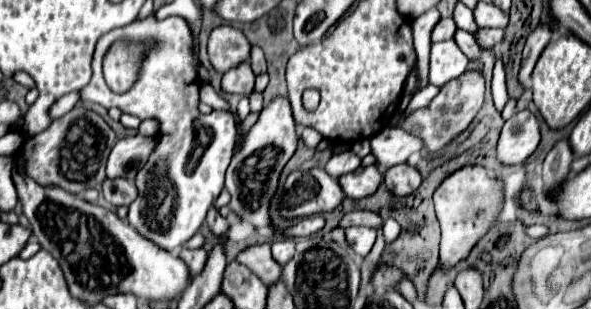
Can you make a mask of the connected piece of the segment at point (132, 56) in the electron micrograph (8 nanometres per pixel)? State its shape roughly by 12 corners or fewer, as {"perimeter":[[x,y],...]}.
{"perimeter":[[113,45],[103,63],[107,85],[127,91],[141,45]]}

